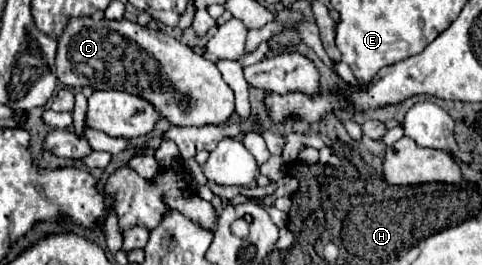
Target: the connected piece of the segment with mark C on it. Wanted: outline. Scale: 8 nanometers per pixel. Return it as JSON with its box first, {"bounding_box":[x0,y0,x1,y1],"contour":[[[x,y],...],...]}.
{"bounding_box":[57,17,235,127],"contour":[[[79,17],[69,21],[59,39],[57,79],[67,87],[89,85],[93,89],[135,93],[177,127],[223,125],[235,113],[233,89],[223,81],[213,61],[193,53],[191,47],[163,31],[153,31],[125,19],[93,21],[91,17]]]}

